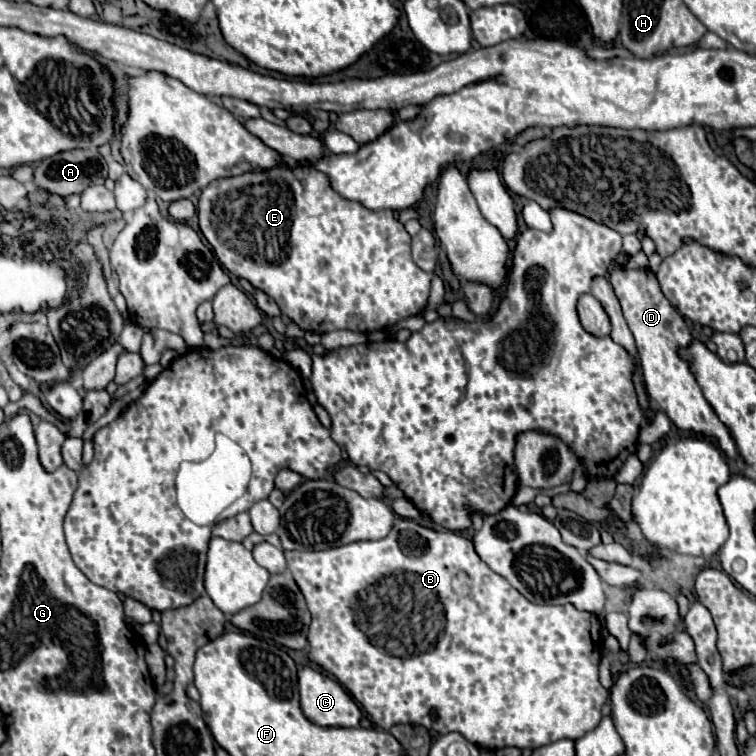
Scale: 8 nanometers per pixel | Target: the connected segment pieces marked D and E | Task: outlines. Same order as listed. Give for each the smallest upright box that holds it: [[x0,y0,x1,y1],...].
[[611,268,739,460],[197,166,435,334]]

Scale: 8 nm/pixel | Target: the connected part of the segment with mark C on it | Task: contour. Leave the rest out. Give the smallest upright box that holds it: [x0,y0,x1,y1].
[299,666,361,728]

